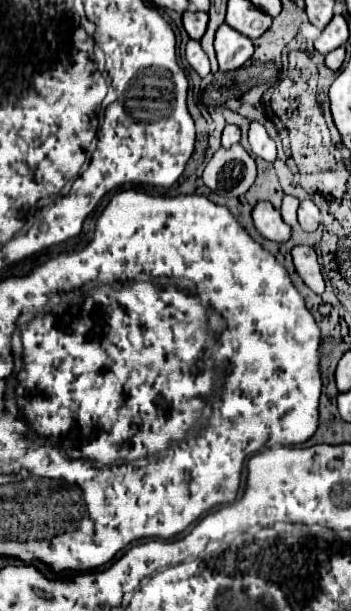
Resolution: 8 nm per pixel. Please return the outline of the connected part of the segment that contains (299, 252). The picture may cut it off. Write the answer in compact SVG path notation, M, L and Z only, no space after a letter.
M297 245L297 247L293 247L291 255L293 255L295 269L297 269L299 277L305 281L305 285L313 293L321 295L325 291L325 281L323 281L323 275L321 275L321 267L317 263L315 249L307 247L307 245Z

